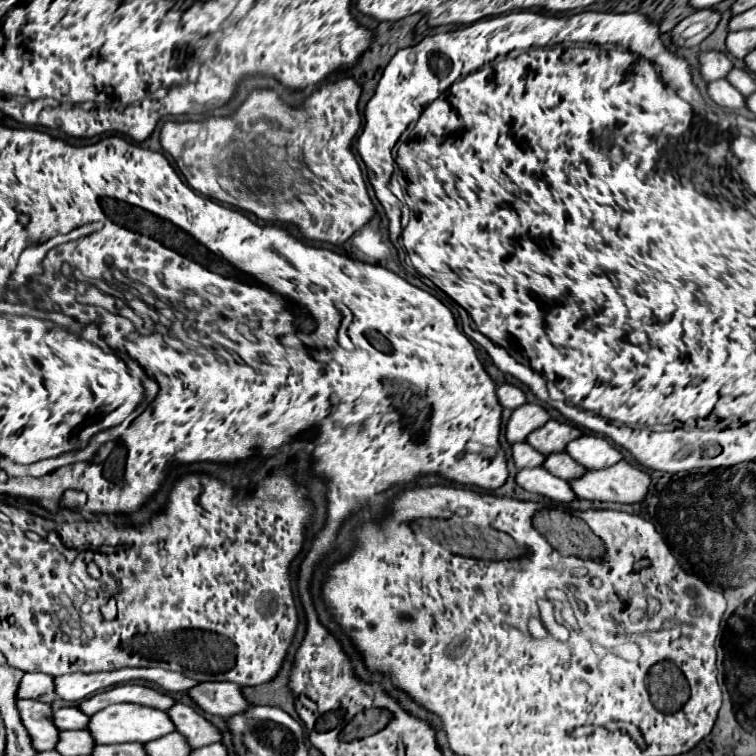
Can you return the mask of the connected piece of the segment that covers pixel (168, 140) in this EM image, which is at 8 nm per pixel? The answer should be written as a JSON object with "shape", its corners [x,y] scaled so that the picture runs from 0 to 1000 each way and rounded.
{"shape":[[[464,101],[422,111],[393,143],[377,138],[364,119],[343,116],[329,122],[303,153],[271,156],[263,159],[263,167],[261,161],[218,161],[210,172],[210,188],[229,206],[237,228],[258,254],[316,272],[353,294],[388,296],[409,317],[454,325],[496,286],[478,222],[464,201],[464,188],[475,172],[475,127],[478,114]]]}

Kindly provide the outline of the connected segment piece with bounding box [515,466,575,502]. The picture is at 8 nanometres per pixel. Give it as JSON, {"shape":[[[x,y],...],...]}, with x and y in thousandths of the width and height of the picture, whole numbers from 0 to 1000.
{"shape":[[[718,616],[684,622],[681,638],[694,648],[716,653],[716,656],[724,656],[724,659],[729,659],[734,664],[755,664],[755,661],[761,661],[761,653],[758,653],[755,643],[747,635],[742,635],[742,632],[731,630],[729,624],[724,624]]]}

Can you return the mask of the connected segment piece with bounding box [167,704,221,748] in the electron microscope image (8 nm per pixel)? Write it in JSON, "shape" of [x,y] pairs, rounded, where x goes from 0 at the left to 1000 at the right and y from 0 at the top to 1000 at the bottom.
{"shape":[[[229,931],[221,939],[221,947],[226,947],[231,966],[245,974],[253,989],[266,989],[266,987],[292,979],[292,971],[287,968],[287,963],[279,955],[274,955],[269,947],[263,947],[253,934]]]}

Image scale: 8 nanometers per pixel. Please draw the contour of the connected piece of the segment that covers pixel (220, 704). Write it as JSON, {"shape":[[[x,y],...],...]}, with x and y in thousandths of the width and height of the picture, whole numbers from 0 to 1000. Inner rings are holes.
{"shape":[[[266,902],[258,910],[250,910],[247,921],[269,942],[295,950],[316,944],[329,934],[319,918],[319,910],[308,902]]]}

